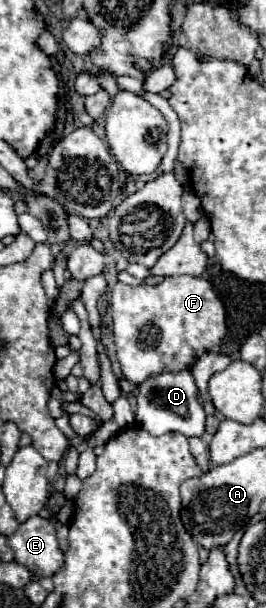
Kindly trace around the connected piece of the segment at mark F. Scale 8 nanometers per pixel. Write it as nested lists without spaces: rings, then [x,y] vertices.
[[[194,276],[164,278],[160,284],[128,286],[118,282],[110,296],[116,354],[124,376],[132,384],[152,374],[194,366],[204,352],[218,352],[226,336],[226,312],[210,282]]]

